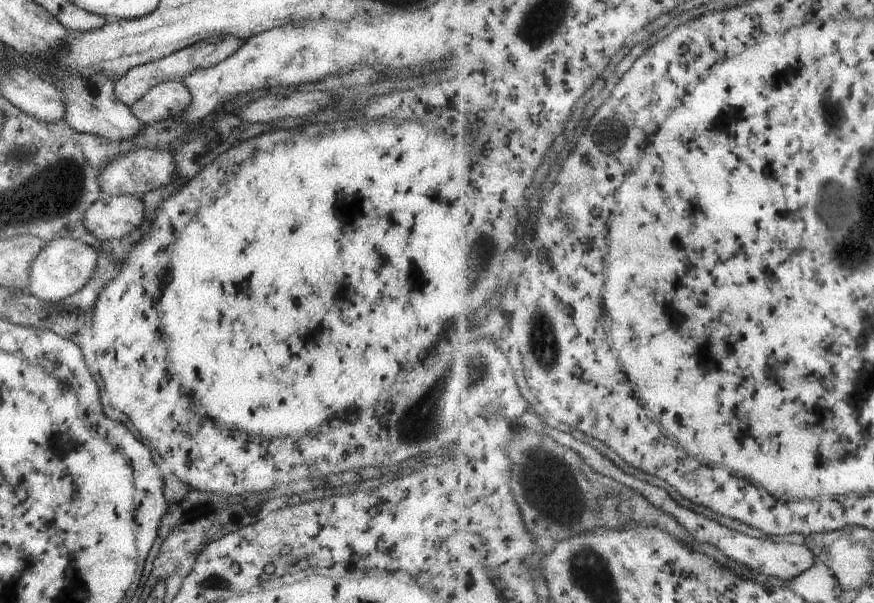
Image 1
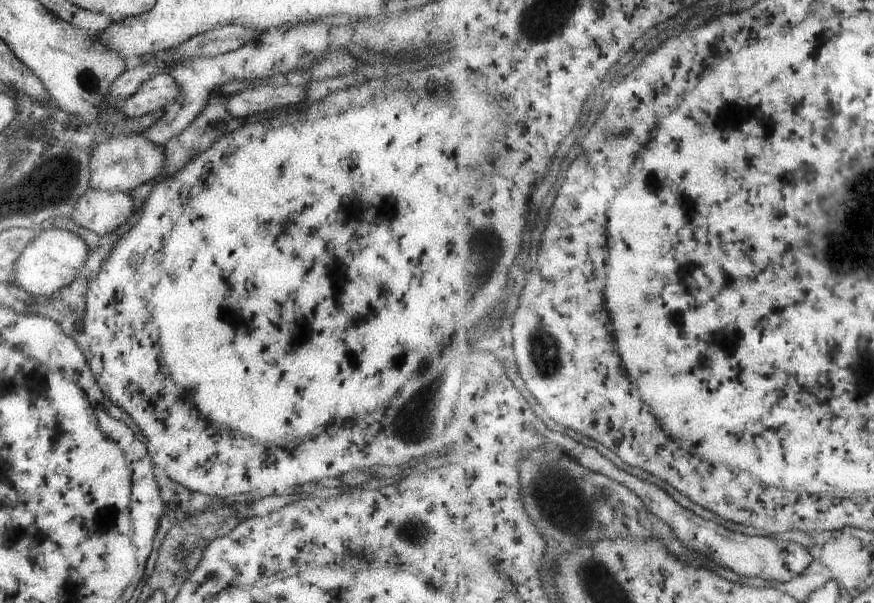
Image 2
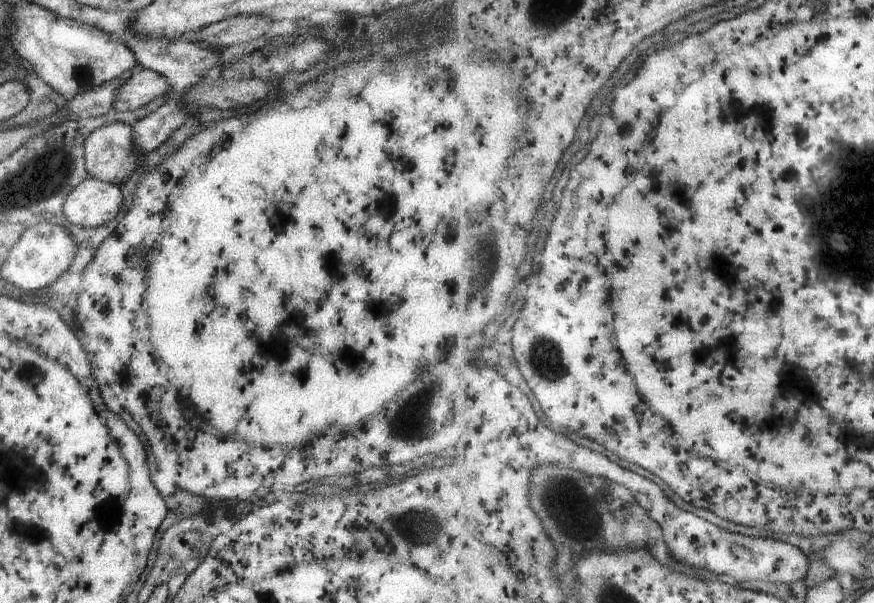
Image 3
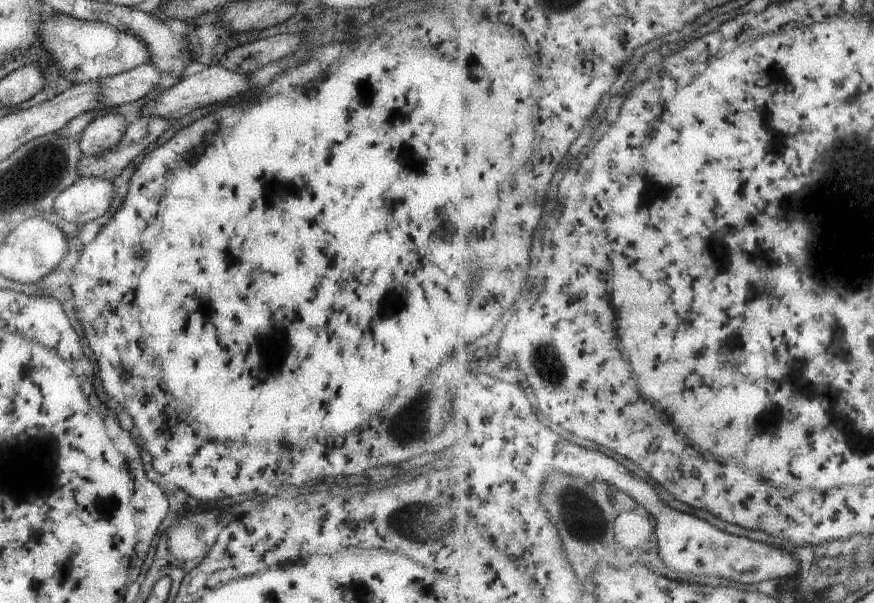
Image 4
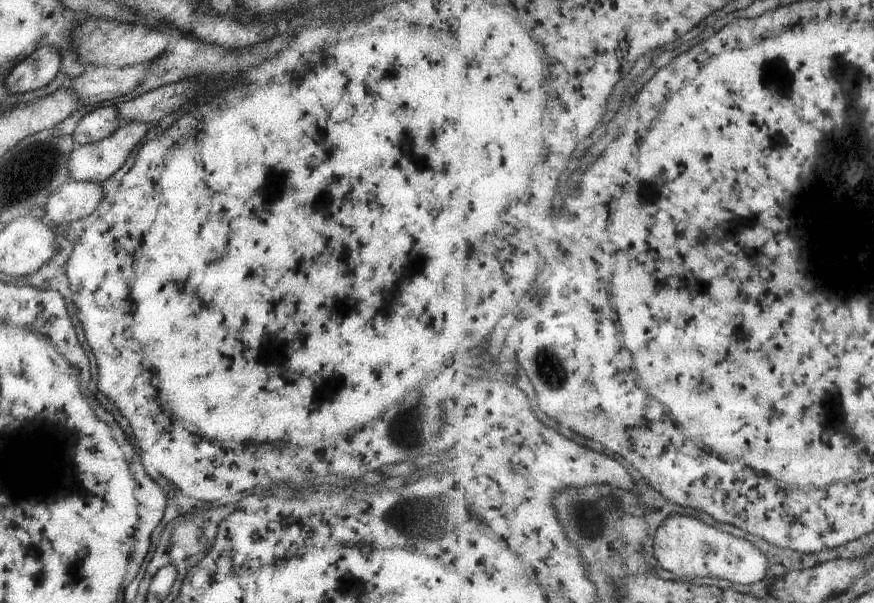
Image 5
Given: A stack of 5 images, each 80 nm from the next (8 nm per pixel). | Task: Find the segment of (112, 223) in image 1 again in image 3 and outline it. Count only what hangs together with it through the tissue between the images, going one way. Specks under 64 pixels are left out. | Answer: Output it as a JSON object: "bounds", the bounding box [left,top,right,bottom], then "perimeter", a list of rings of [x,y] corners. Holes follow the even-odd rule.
{"bounds":[61,178,120,229],"perimeter":[[[86,178],[65,197],[61,217],[67,224],[94,229],[113,218],[120,206],[118,186]]]}

